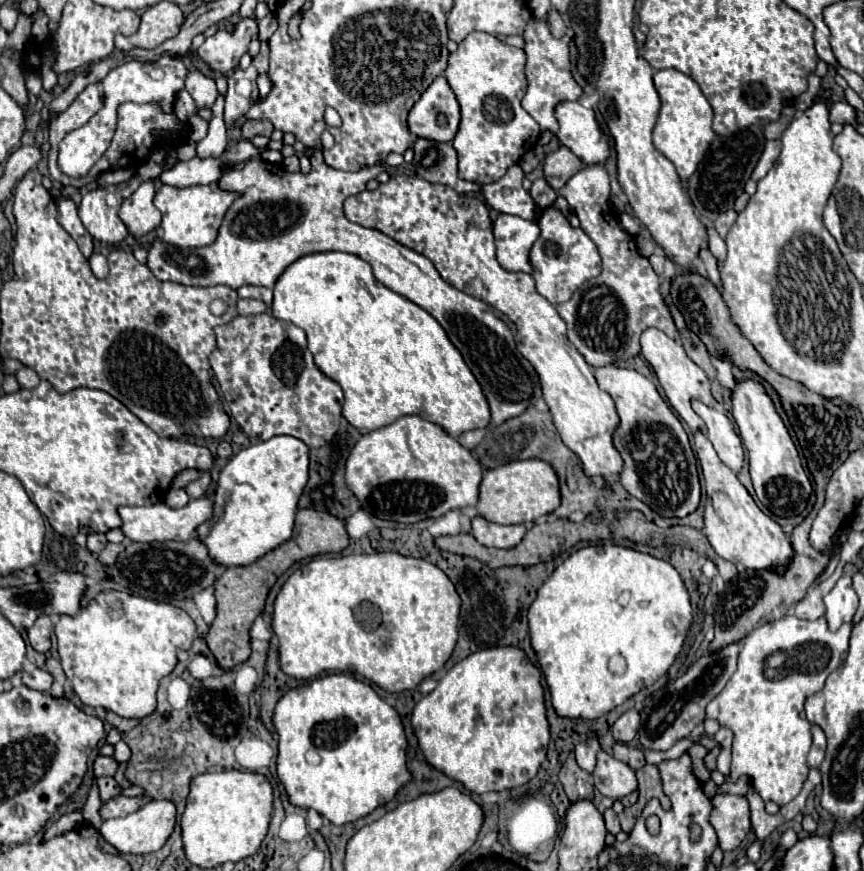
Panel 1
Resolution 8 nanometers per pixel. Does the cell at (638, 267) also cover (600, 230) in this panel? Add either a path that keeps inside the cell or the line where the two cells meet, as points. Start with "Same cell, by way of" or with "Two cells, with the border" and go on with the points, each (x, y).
Same cell, by way of (610, 249), (599, 233)

